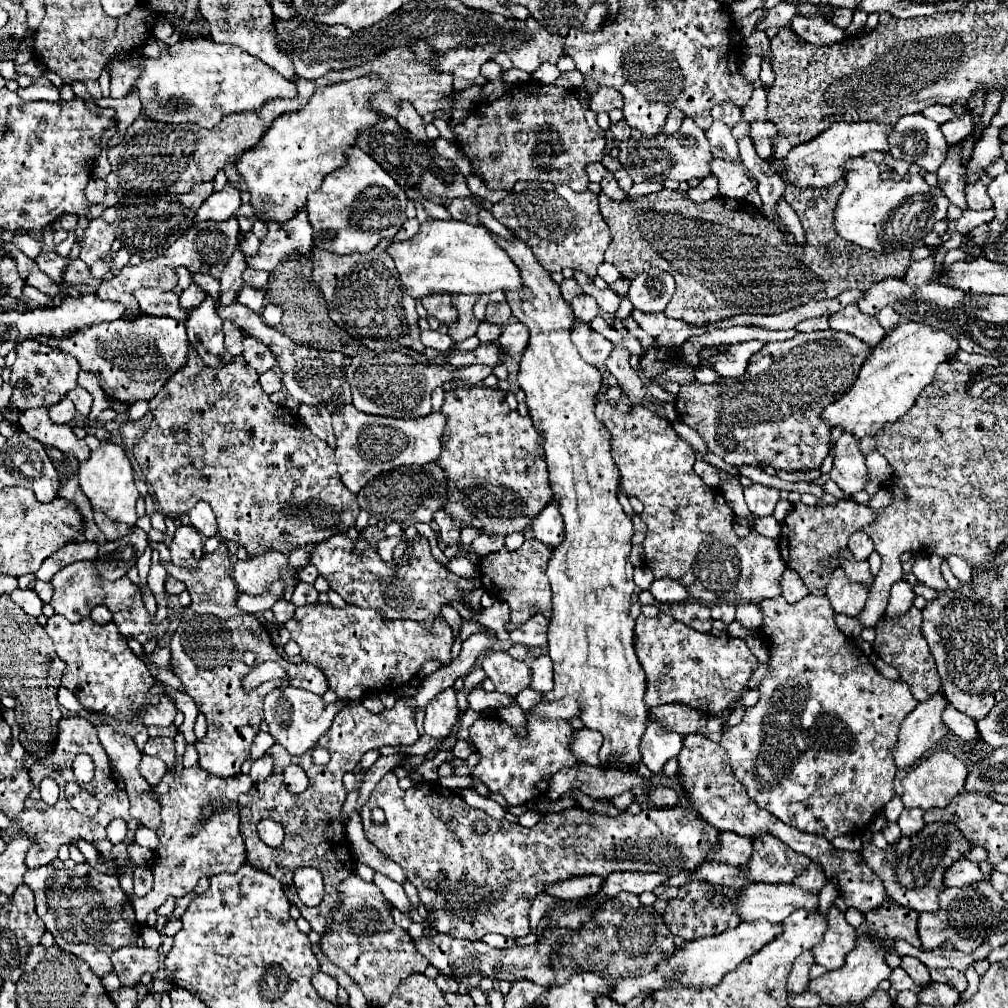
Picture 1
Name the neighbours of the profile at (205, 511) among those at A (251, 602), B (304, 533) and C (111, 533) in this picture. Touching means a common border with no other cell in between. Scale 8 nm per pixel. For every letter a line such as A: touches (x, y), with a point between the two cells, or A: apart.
A: apart
B: touches (211, 508)
C: apart

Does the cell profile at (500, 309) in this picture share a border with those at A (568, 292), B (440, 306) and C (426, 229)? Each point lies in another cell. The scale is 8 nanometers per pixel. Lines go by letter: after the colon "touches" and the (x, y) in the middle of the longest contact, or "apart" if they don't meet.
A: apart
B: apart
C: touches (497, 290)

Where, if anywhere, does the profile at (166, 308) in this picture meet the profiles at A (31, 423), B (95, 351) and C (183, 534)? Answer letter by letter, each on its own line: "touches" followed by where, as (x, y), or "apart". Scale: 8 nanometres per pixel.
A: apart
B: touches (163, 316)
C: apart

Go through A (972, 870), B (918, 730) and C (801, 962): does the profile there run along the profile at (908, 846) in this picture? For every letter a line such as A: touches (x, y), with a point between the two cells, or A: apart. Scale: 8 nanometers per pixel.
A: touches (947, 867)
B: apart
C: apart

